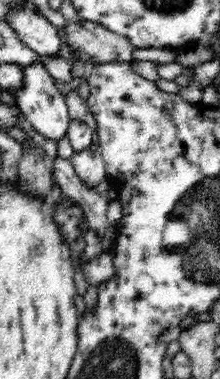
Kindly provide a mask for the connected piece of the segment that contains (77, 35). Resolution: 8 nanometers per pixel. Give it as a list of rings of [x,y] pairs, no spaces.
[[[80,18],[79,22],[67,21],[64,27],[66,43],[70,48],[68,57],[72,62],[84,61],[88,69],[108,63],[131,63],[135,47],[128,38],[96,22]]]

